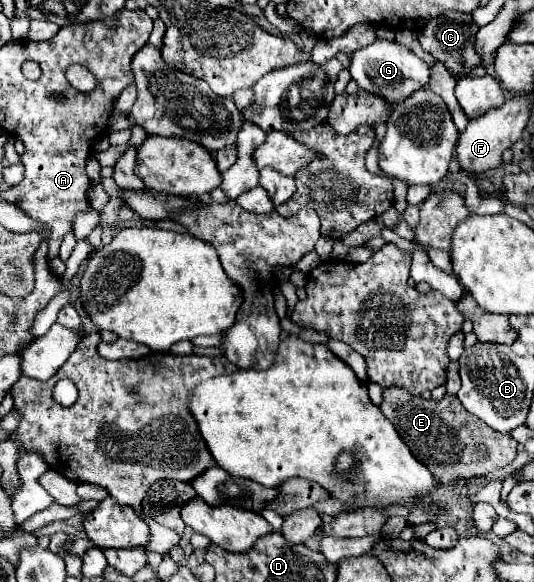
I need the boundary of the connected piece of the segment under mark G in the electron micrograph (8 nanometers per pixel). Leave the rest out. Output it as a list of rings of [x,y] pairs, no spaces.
[[[375,40],[367,48],[353,52],[349,72],[361,90],[369,94],[381,94],[385,102],[395,104],[429,84],[429,68],[425,66],[425,62],[419,56],[415,56],[409,48],[391,40]]]

